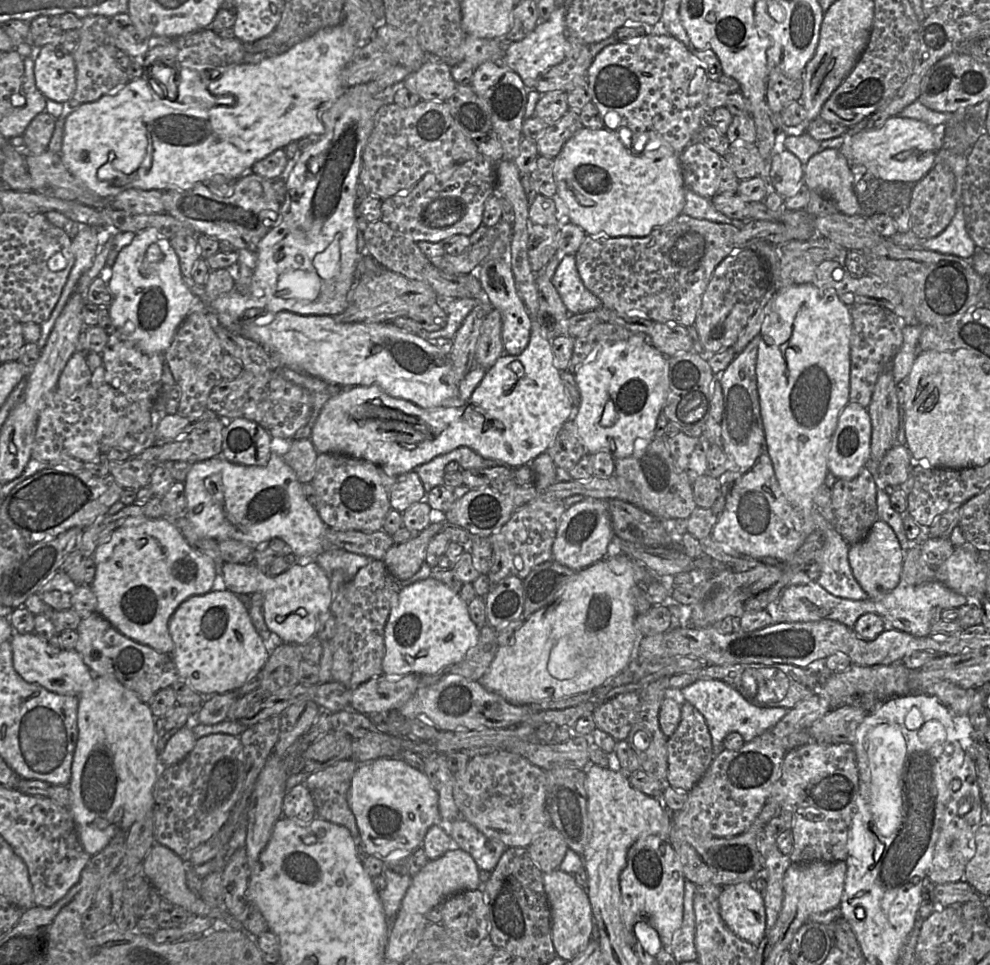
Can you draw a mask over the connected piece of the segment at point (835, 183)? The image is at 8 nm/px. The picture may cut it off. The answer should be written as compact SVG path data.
M826 148L813 155L804 166L807 187L830 198L839 212L861 215L861 204L853 188L851 163L838 149Z

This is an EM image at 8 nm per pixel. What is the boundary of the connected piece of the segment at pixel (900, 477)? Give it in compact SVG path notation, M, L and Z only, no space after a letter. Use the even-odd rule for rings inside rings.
M896 444L887 451L878 467L877 489L883 489L886 485L900 486L910 475L913 458L905 445Z

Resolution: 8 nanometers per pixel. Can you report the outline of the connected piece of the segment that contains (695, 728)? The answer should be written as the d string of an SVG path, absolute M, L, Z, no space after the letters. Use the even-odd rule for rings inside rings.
M685 701L681 706L679 725L667 740L666 785L680 792L689 792L708 769L713 758L712 740L707 723L694 706Z

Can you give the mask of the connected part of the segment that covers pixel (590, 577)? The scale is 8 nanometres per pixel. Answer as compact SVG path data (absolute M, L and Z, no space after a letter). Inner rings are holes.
M620 554L616 557L605 557L581 571L576 571L577 573L554 595L547 605L533 613L524 621L523 625L515 632L514 637L508 645L499 646L488 670L478 681L480 681L487 690L500 695L513 705L530 705L535 702L558 700L579 693L592 691L600 687L608 679L621 673L626 669L629 663L638 656L639 645L644 637L637 632L636 618L638 614L634 605L633 587L638 583L648 583L646 585L648 588L649 584L652 582L648 581L648 571L651 570L647 567L637 566L633 561L634 560L631 560L625 554Z

